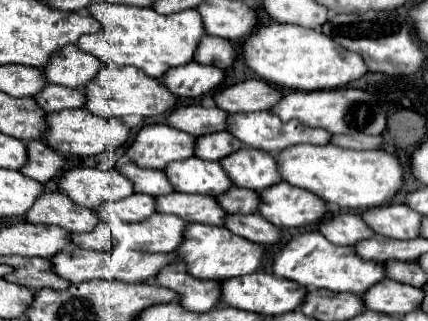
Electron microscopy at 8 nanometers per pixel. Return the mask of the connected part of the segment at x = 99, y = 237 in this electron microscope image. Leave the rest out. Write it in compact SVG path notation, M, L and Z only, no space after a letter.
M98 223L94 231L88 233L70 233L70 241L80 249L92 249L92 251L110 251L110 229L106 223Z

